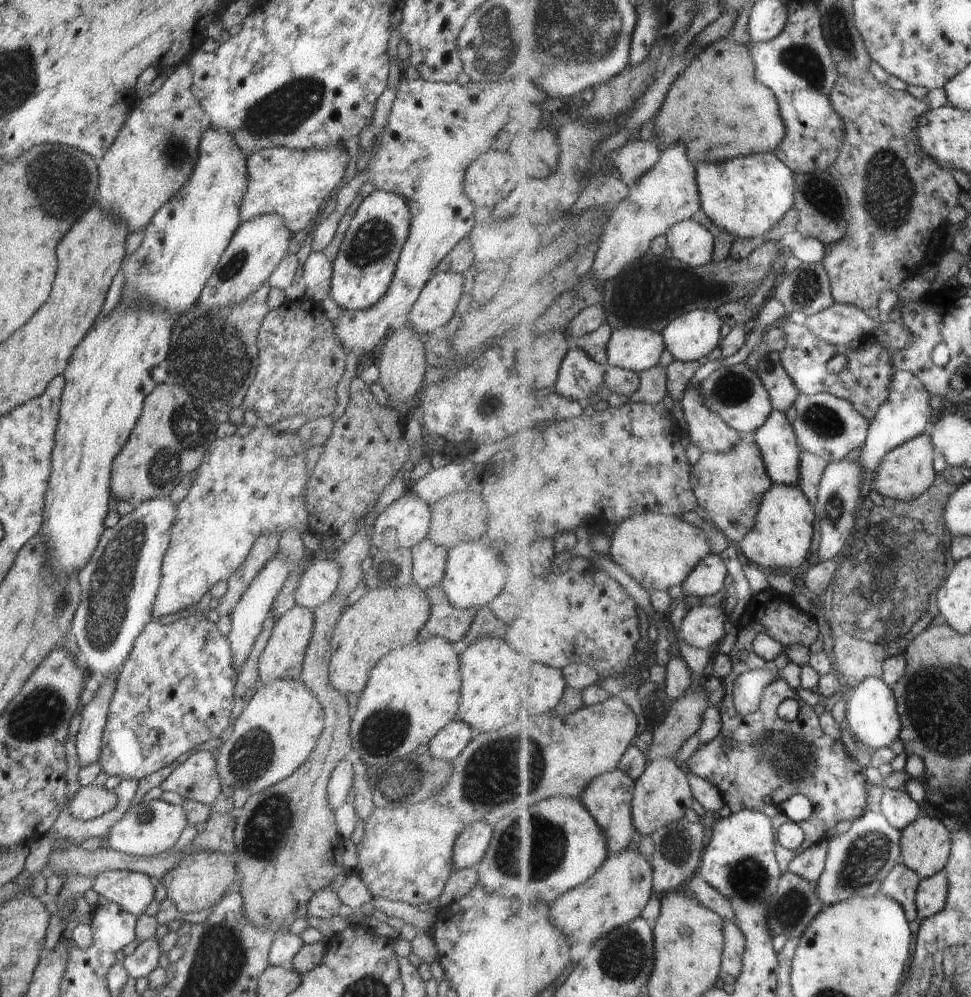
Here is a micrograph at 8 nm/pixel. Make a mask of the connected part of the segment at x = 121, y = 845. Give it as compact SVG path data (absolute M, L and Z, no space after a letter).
M165 797L149 801L141 800L111 826L104 845L112 850L130 854L130 856L158 856L173 848L186 824L189 824L186 812L182 810L178 801L169 803Z

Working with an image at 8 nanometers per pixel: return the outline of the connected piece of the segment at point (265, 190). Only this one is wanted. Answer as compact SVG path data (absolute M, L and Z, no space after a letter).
M286 146L262 148L247 157L248 190L240 205L240 222L252 220L262 214L278 214L284 226L295 235L308 230L311 221L322 210L325 201L334 196L343 184L351 154L346 147L310 148L294 150Z

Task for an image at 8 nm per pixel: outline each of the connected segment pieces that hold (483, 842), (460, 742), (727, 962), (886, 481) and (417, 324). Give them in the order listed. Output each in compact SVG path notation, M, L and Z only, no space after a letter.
M476 821L457 836L452 850L454 869L470 868L481 862L488 846L492 844L493 824L490 821Z
M462 720L449 722L430 741L429 755L436 760L453 761L460 756L468 743L475 737L476 731Z
M725 920L726 948L723 960L723 975L732 974L738 979L745 969L745 954L748 948L746 933L735 921Z
M930 431L910 439L886 456L884 464L880 466L880 470L874 478L872 490L876 490L883 497L893 498L896 501L910 502L916 500L937 482L938 473L934 468L934 458L937 454Z
M434 272L406 316L414 332L427 338L427 335L447 325L464 293L462 286L464 275L456 272Z

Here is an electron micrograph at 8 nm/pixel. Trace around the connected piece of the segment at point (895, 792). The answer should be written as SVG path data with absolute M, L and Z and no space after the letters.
M886 787L881 806L886 818L901 831L914 824L922 814L920 804L908 794L906 789Z

